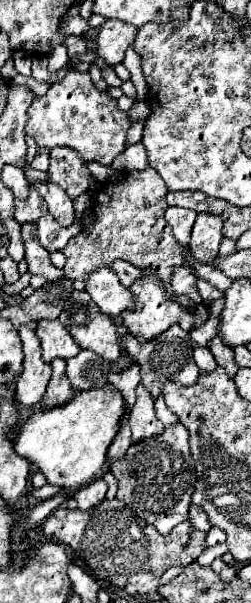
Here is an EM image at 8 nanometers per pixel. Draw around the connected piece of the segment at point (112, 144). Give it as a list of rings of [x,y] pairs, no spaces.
[[[69,69],[45,95],[33,99],[25,133],[31,135],[39,147],[71,147],[83,161],[111,165],[113,159],[125,151],[125,133],[129,127],[127,113],[117,109],[117,101],[107,91],[95,87],[89,73]]]

